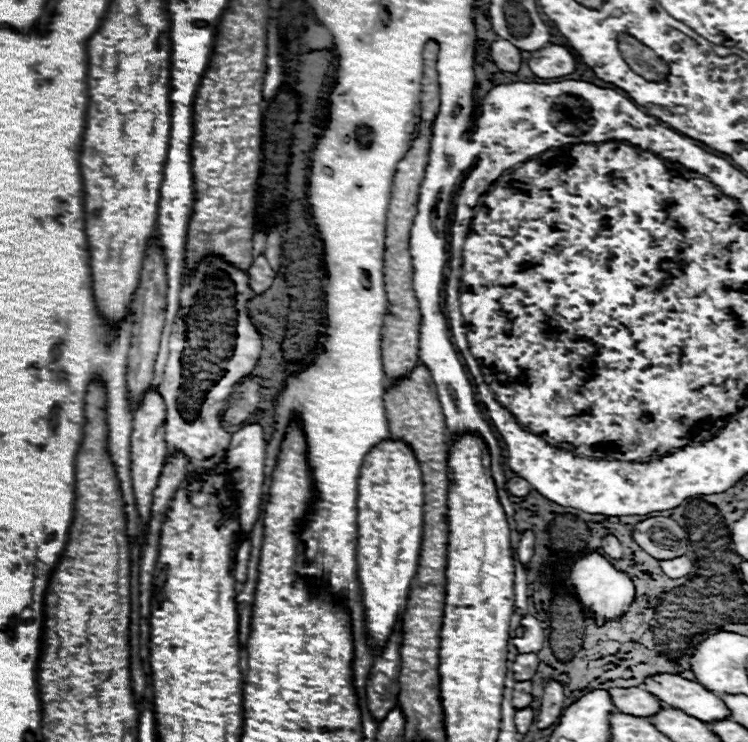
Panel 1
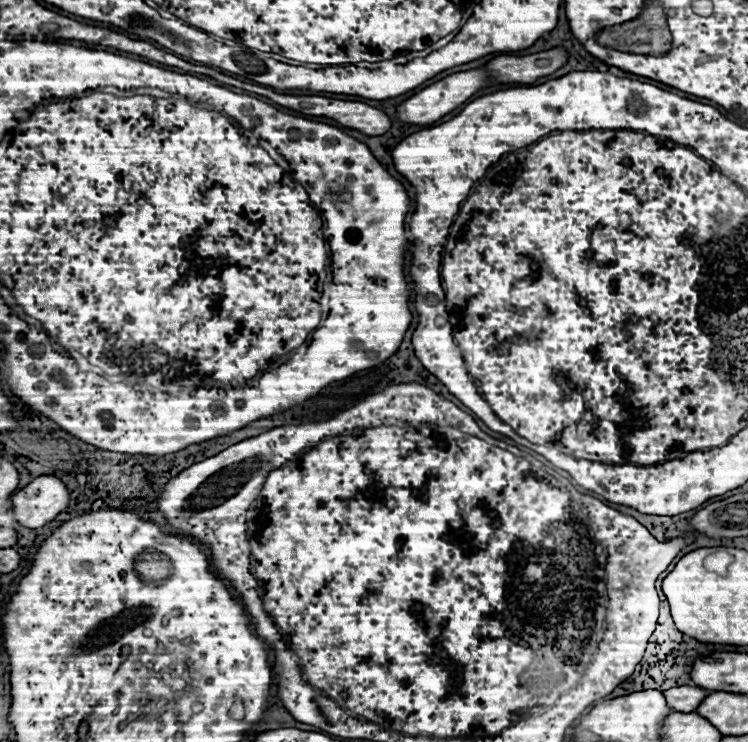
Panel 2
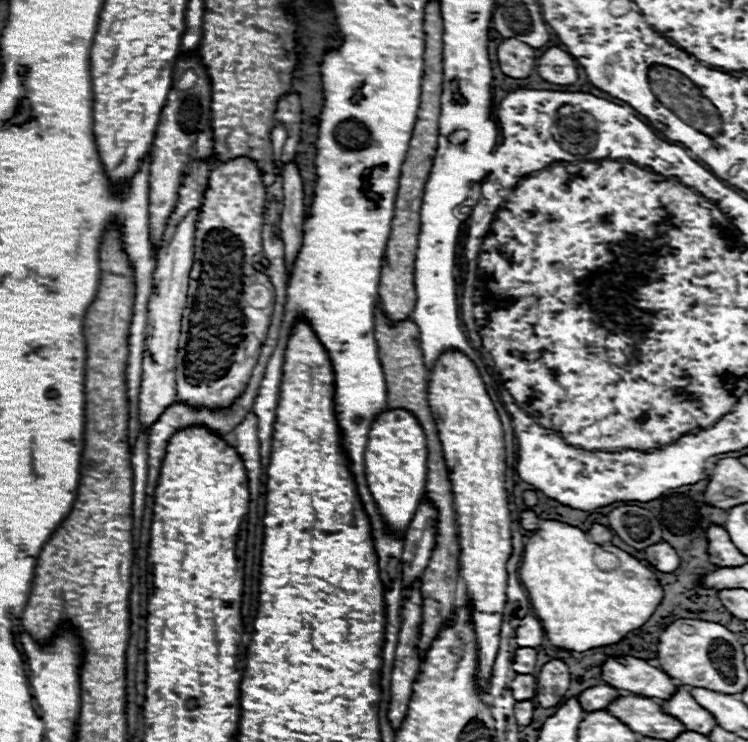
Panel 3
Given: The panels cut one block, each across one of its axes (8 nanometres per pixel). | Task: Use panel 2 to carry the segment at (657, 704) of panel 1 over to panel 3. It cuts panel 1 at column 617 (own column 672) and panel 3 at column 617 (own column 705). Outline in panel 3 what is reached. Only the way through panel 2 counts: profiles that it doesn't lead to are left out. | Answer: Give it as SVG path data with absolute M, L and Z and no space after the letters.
M600 684L600 686L592 686L592 688L586 688L584 692L580 692L578 700L586 712L594 712L594 710L606 708L618 696L622 696L622 690L608 686L608 684Z

